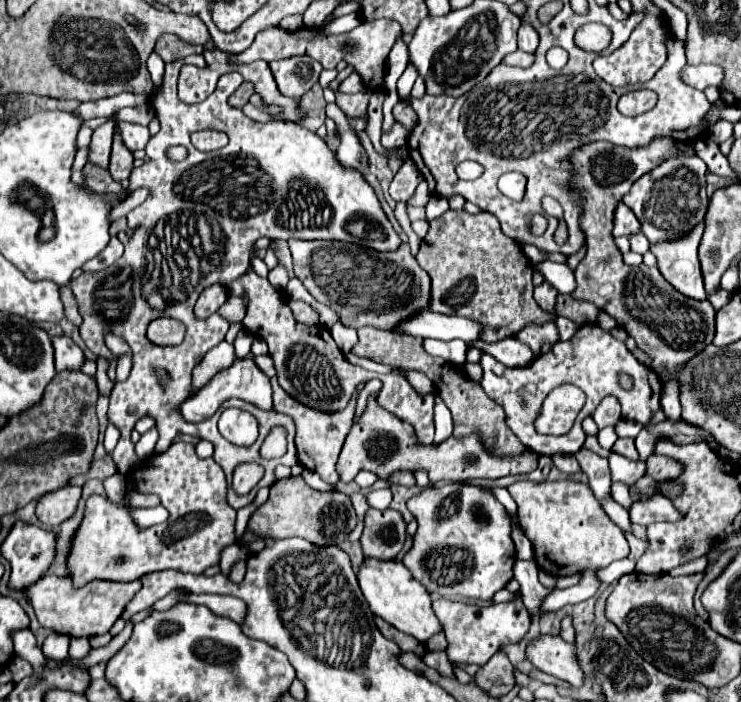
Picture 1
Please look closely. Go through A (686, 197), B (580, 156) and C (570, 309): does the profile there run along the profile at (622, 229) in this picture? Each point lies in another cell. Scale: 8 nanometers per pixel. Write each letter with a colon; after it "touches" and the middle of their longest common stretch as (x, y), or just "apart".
A: touches (634, 214)
B: touches (613, 219)
C: apart

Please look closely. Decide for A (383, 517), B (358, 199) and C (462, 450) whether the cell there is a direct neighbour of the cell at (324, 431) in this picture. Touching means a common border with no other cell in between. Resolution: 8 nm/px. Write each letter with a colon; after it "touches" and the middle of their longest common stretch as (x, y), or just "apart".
A: apart
B: touches (295, 429)
C: touches (341, 449)

